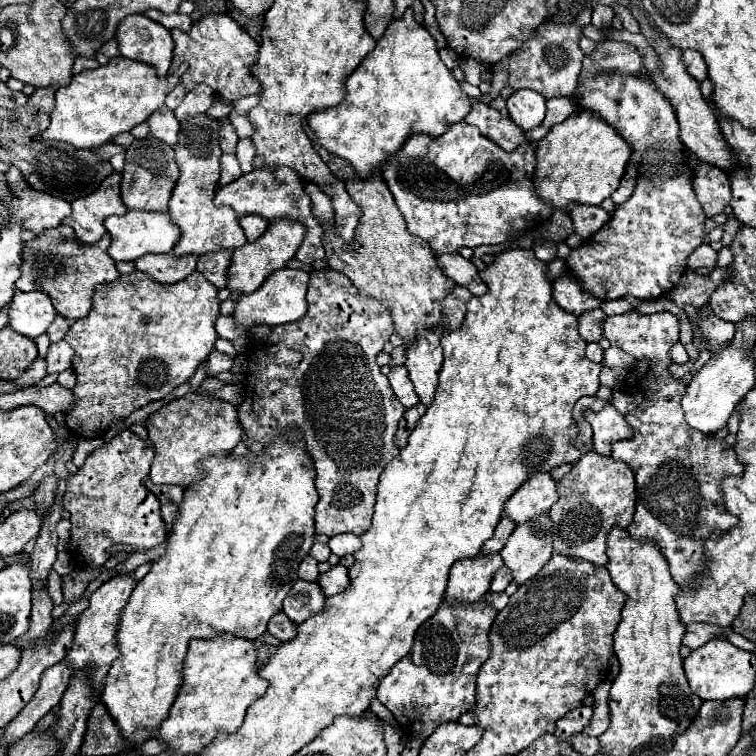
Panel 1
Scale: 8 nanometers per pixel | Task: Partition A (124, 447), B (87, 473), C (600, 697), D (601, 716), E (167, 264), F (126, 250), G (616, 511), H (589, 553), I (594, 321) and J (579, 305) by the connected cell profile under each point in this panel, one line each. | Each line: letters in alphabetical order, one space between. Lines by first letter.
A B
C D
E
F
G H
I
J

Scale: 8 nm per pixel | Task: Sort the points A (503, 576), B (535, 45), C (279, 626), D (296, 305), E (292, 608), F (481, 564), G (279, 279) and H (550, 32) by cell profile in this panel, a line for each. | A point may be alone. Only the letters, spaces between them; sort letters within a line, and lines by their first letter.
A
B H
C
D G
E
F

